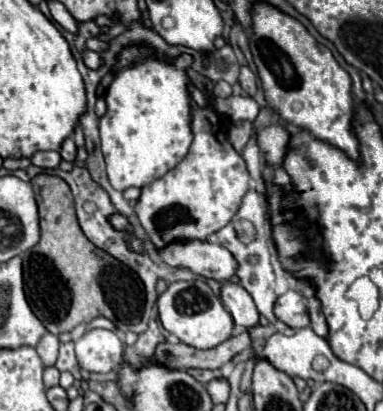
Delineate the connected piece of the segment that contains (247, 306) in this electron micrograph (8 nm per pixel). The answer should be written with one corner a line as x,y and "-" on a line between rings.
221,281
219,297
221,297
225,309
231,313
235,325
251,329
259,323
259,311
255,309
251,295
239,283

